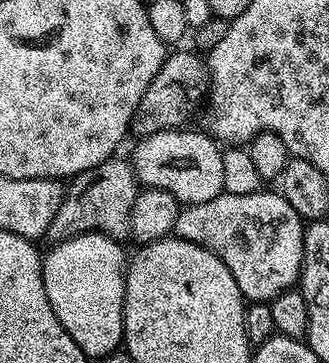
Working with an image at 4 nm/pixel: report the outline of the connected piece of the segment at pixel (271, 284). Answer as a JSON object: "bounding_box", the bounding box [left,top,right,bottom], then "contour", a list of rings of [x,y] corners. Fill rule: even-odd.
{"bounding_box":[174,189,305,303],"contour":[[[260,189],[251,193],[226,193],[213,201],[193,203],[180,210],[174,234],[193,241],[225,261],[237,289],[251,303],[270,303],[298,284],[303,271],[303,229],[305,220],[285,201],[278,190]]]}

